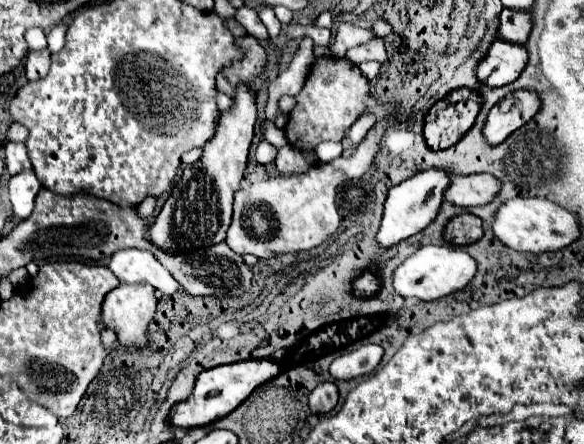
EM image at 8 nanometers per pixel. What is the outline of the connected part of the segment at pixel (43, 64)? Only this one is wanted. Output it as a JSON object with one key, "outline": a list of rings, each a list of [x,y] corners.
{"outline":[[[49,49],[31,51],[29,61],[26,61],[25,74],[29,81],[45,77],[51,64],[51,52]]]}

